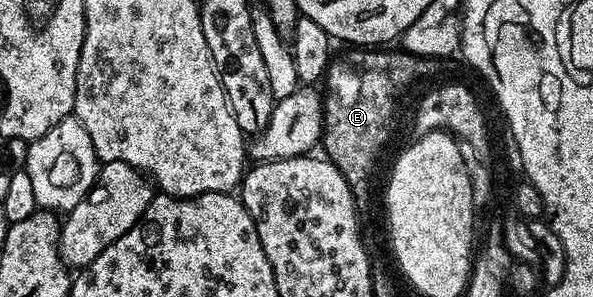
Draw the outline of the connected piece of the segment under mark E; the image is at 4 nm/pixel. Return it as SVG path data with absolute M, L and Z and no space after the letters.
M349 48L346 54L341 54L332 59L328 70L325 71L323 86L329 91L323 94L323 129L320 145L325 146L324 157L328 158L335 168L347 180L351 190L365 193L365 177L369 173L369 166L373 159L374 151L383 140L391 136L389 125L393 122L393 113L397 110L397 97L408 86L416 84L420 78L428 79L433 70L438 66L435 58L420 58L408 54L400 48Z

